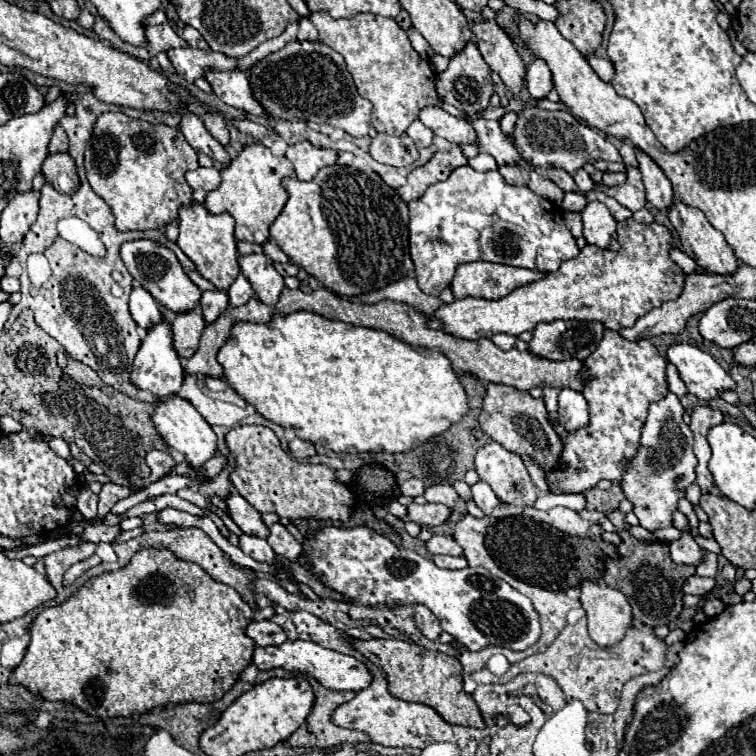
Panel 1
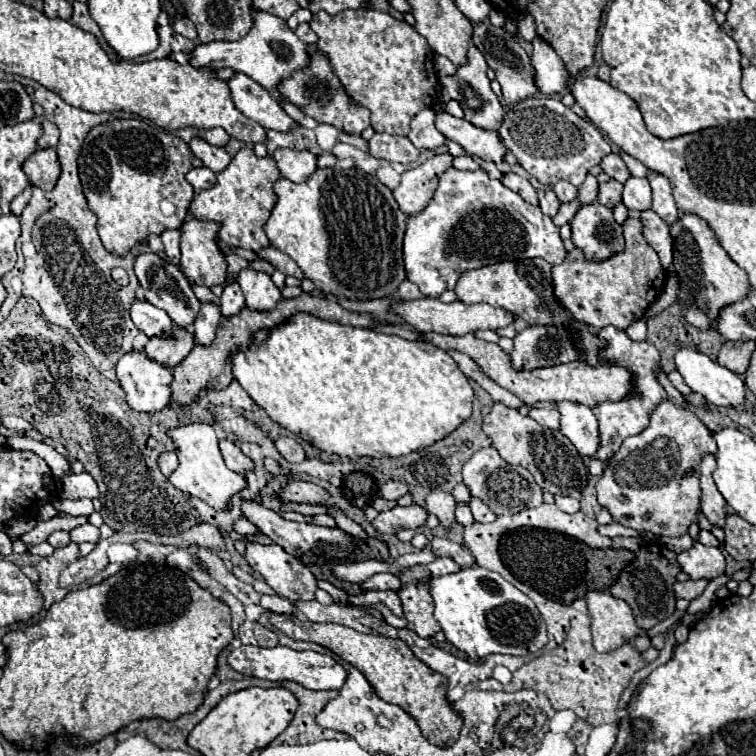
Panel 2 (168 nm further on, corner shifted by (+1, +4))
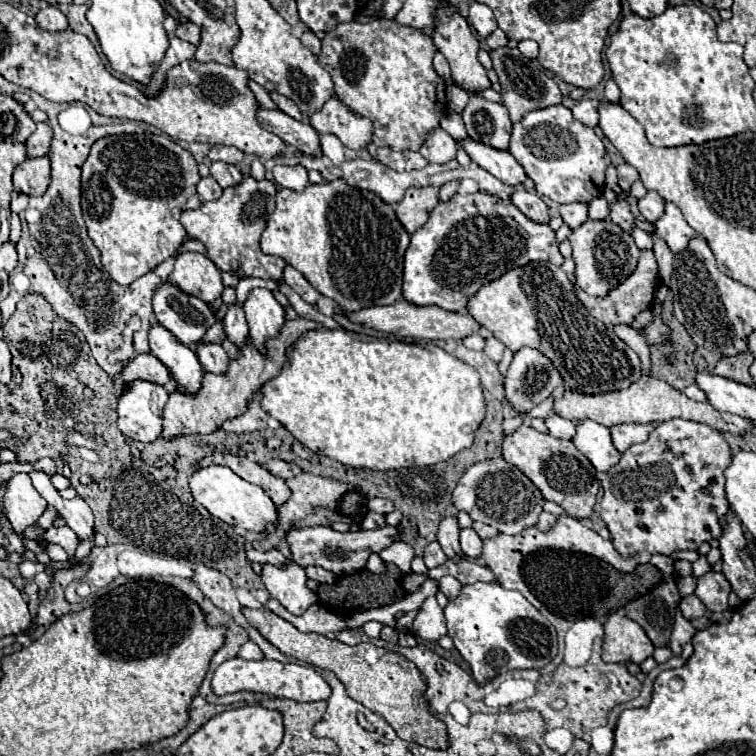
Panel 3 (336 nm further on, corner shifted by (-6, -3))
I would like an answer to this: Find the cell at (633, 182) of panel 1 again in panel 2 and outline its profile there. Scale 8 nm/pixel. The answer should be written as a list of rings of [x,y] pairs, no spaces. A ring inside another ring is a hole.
[[[630,178],[624,184],[624,196],[622,202],[626,208],[634,210],[646,210],[652,204],[652,188],[648,178]]]

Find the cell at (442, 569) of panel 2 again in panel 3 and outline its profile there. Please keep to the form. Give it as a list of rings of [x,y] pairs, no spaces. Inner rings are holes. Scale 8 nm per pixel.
[[[445,575],[439,579],[439,589],[445,593],[447,599],[455,599],[455,595],[459,595],[459,589],[461,589],[461,583],[451,577],[451,575]]]

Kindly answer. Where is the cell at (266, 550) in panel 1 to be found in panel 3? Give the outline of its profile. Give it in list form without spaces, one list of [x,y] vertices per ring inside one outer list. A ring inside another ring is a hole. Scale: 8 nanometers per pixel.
[[[293,559],[285,561],[285,567],[265,563],[261,569],[261,579],[271,593],[287,611],[301,615],[307,607],[319,603],[317,593],[307,587],[307,573]]]

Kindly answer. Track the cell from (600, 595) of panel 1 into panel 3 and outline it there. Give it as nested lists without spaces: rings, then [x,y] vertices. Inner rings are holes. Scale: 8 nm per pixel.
[[[611,611],[603,623],[603,659],[607,663],[643,663],[653,655],[653,643],[647,633],[621,611]]]

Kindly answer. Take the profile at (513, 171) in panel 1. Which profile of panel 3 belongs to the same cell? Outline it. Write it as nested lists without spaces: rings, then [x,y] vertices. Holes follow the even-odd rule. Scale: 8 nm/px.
[[[519,187],[513,195],[511,195],[511,201],[529,217],[529,219],[535,219],[539,223],[547,223],[549,221],[549,209],[547,205],[543,203],[543,199],[535,193],[529,193],[525,191],[523,187]]]

